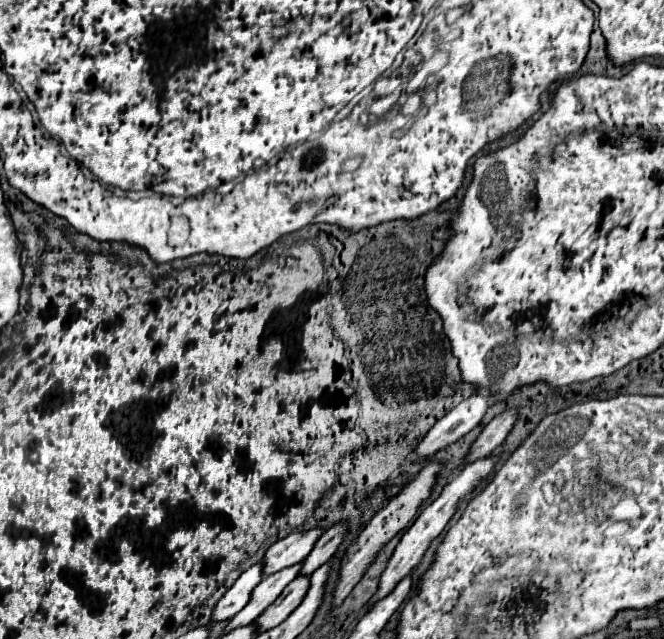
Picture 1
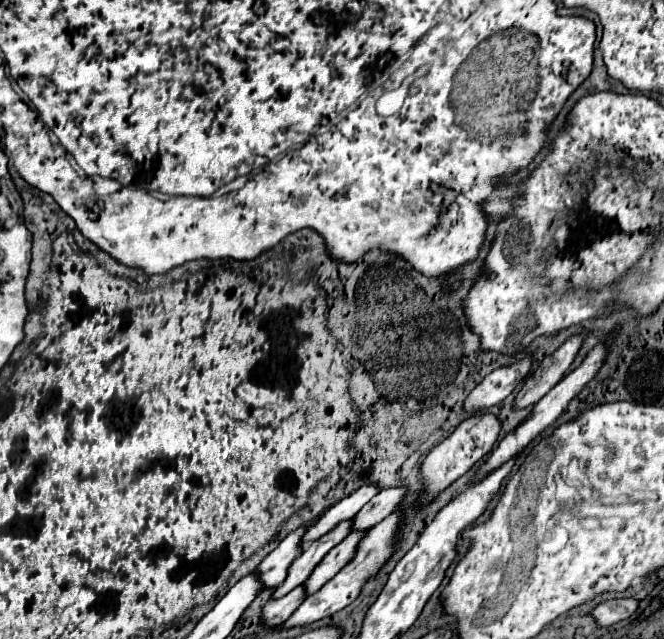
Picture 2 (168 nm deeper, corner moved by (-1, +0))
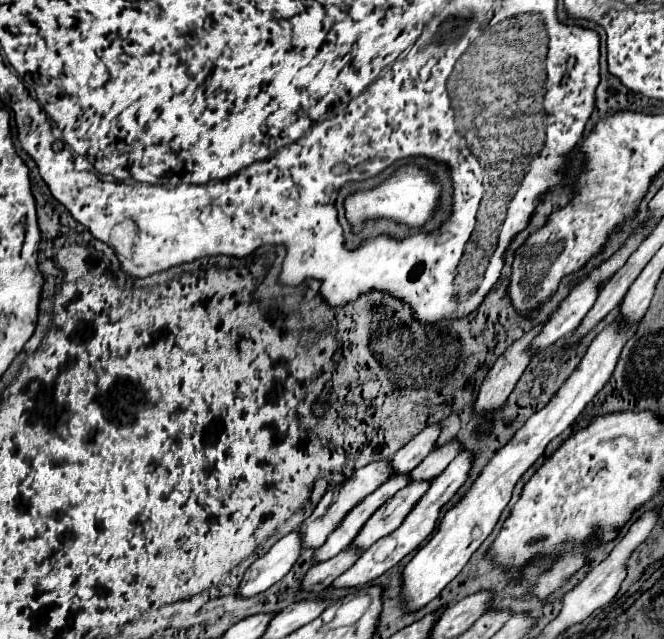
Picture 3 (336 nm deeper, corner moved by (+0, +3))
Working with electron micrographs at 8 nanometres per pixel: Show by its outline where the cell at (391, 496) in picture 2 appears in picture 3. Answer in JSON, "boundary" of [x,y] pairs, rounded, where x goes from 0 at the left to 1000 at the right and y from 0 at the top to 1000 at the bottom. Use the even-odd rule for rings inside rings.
{"boundary":[[[678,689],[669,698],[660,698],[648,707],[648,714],[642,714],[642,720],[636,720],[636,726],[630,726],[630,732],[623,732],[620,742],[620,754],[627,751],[642,751],[642,748],[654,748],[660,742],[666,742],[675,726],[699,704],[699,698],[690,689]]]}

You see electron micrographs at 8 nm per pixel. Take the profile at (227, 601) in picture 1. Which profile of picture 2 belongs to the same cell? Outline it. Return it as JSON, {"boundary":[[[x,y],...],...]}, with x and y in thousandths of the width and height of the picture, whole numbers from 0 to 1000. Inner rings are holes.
{"boundary":[[[450,825],[447,831],[435,834],[393,881],[390,881],[390,894],[396,894],[396,922],[414,922],[417,915],[426,912],[426,906],[432,903],[432,887],[438,884],[438,878],[453,865],[453,840],[459,834],[459,825]]]}

